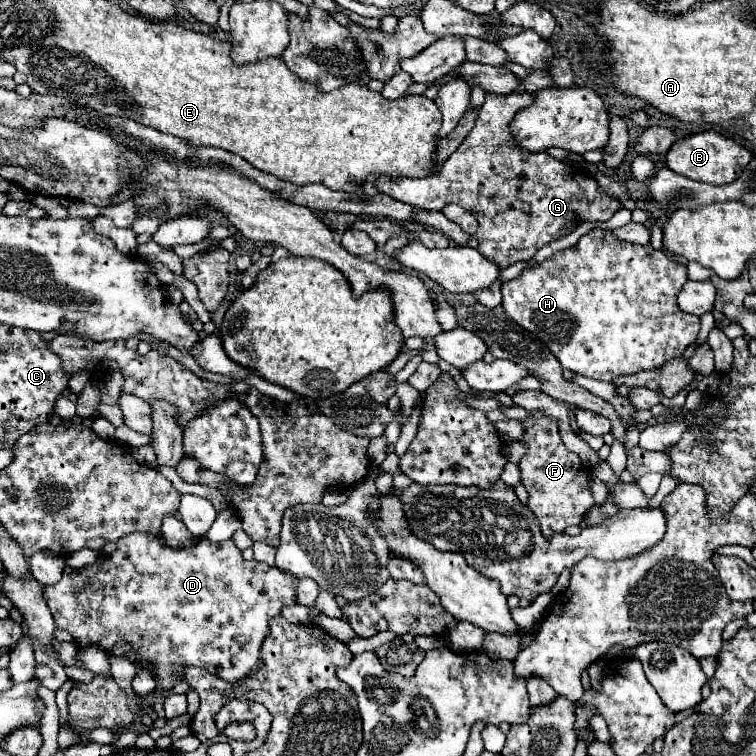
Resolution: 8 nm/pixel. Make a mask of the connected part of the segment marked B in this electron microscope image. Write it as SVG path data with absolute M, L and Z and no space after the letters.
M714 129L690 135L682 141L676 141L670 147L670 151L666 153L666 165L674 173L680 173L692 181L702 181L702 183L710 183L710 185L732 183L734 179L738 179L742 175L742 171L746 169L746 165L750 161L752 161L752 153L746 147L742 147L734 139L728 139L720 133L716 133Z

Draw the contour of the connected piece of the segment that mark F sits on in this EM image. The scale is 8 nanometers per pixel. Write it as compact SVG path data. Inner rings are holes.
M534 413L534 417L524 423L524 427L526 435L522 443L526 443L528 453L518 463L522 471L522 485L528 489L528 507L538 517L542 535L550 539L570 525L580 525L584 513L594 505L594 497L588 487L588 471L578 455L566 451L554 419Z

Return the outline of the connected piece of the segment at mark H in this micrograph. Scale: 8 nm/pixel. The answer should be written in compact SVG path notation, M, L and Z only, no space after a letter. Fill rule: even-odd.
M592 229L574 247L556 251L550 259L526 269L520 277L502 283L502 307L520 327L550 347L564 369L610 383L620 375L656 369L680 357L696 341L700 317L684 313L676 303L686 281L686 267L652 249L652 245L620 241L610 229Z

